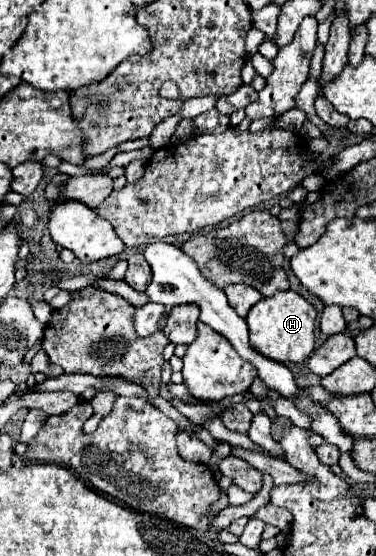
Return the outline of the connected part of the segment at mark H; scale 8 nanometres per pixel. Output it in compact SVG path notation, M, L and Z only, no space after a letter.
M280 291L272 297L260 299L250 313L246 315L250 343L266 357L280 363L300 363L314 351L314 327L316 327L316 309L300 297L296 291Z

